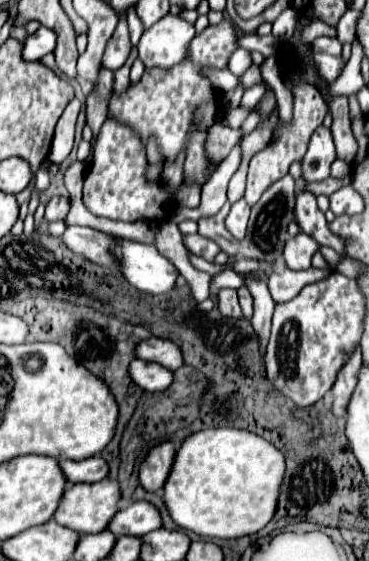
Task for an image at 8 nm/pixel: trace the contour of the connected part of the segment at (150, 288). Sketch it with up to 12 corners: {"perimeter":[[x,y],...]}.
{"perimeter":[[120,238],[122,274],[138,290],[166,294],[178,270],[152,244]]}

